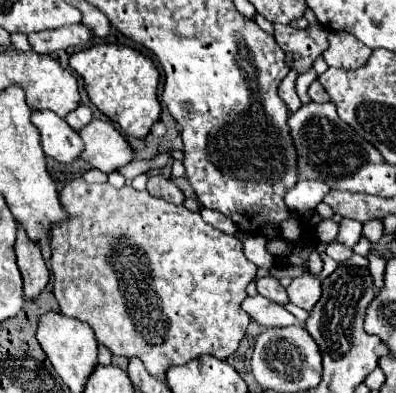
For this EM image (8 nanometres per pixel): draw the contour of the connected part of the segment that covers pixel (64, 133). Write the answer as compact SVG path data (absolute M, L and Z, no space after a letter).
M33 111L31 121L41 131L41 145L45 155L57 159L59 163L73 163L81 157L83 141L65 119L53 111Z

